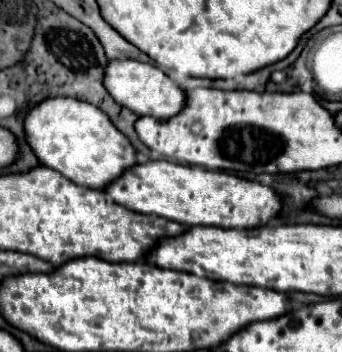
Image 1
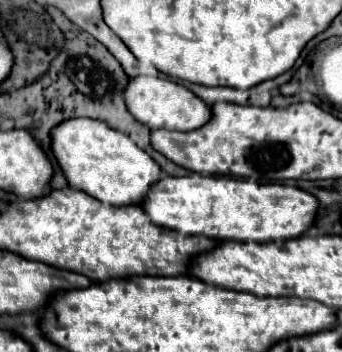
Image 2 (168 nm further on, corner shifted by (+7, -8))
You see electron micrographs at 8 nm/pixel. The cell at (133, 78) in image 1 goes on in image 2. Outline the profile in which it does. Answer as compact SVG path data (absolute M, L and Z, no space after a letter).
M135 76L129 78L125 90L123 90L123 100L131 116L135 116L141 124L149 126L151 130L155 128L165 128L165 130L193 130L205 124L209 120L209 106L203 104L193 92L189 92L185 86L167 80L167 78L157 78L157 76Z

